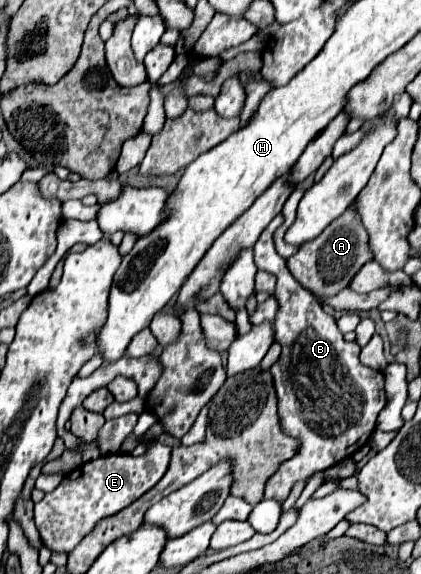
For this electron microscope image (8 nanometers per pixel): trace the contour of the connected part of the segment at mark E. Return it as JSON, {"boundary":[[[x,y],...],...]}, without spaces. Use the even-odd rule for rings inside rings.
{"boundary":[[[154,443],[140,457],[116,453],[92,461],[92,473],[84,473],[82,467],[70,471],[62,483],[52,493],[46,493],[46,497],[34,507],[34,519],[42,543],[52,551],[72,551],[88,533],[94,531],[98,521],[116,515],[164,477],[170,463],[170,451],[172,447]]]}

